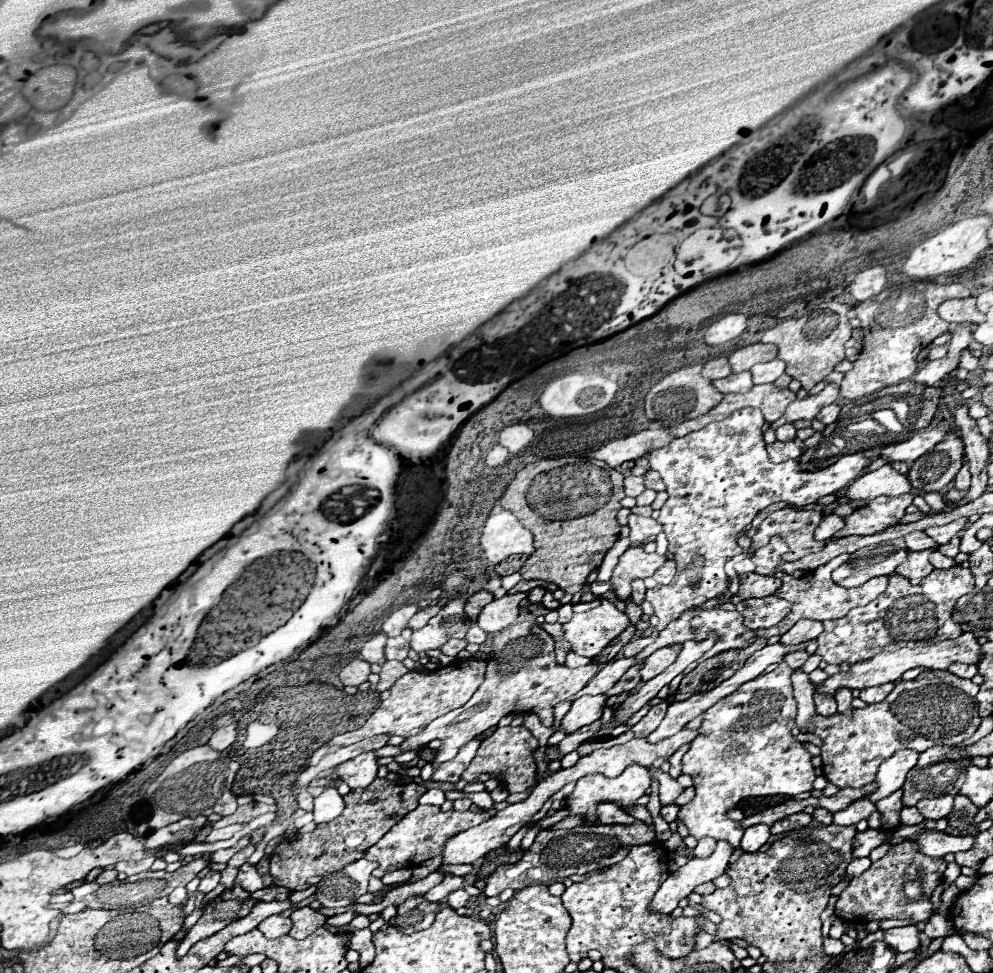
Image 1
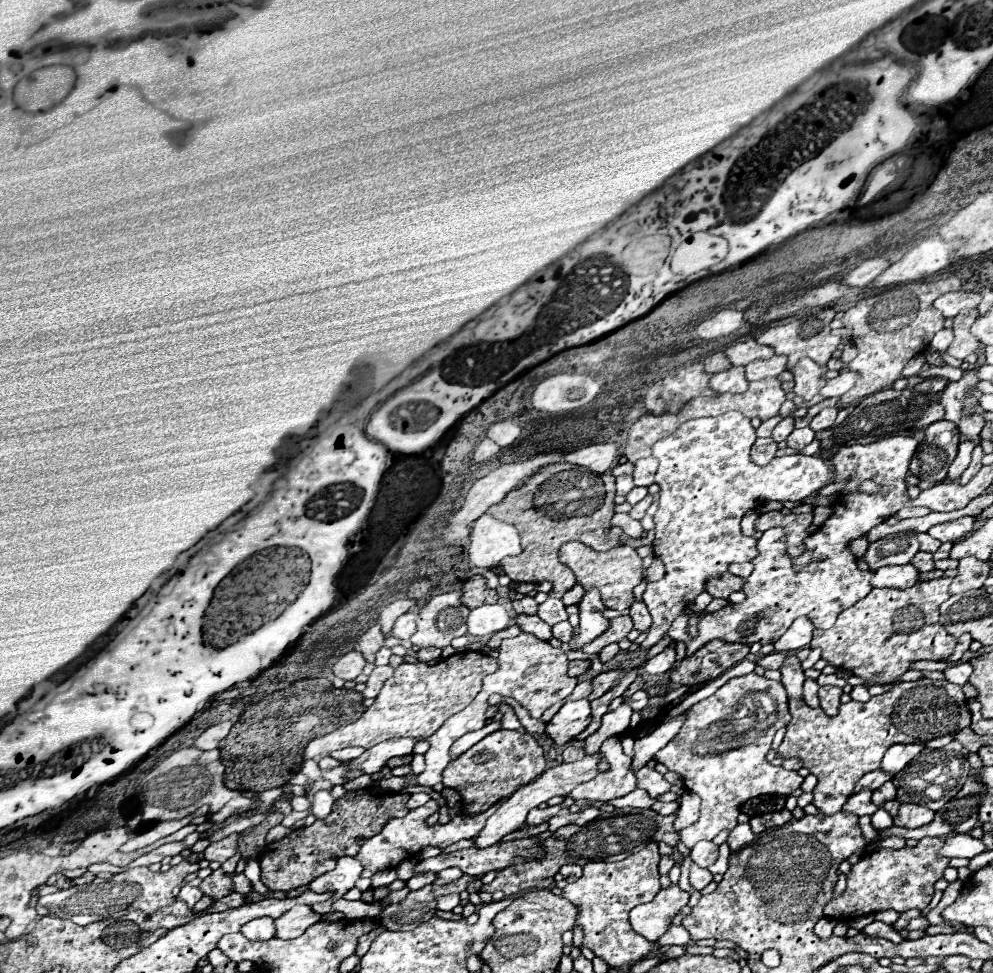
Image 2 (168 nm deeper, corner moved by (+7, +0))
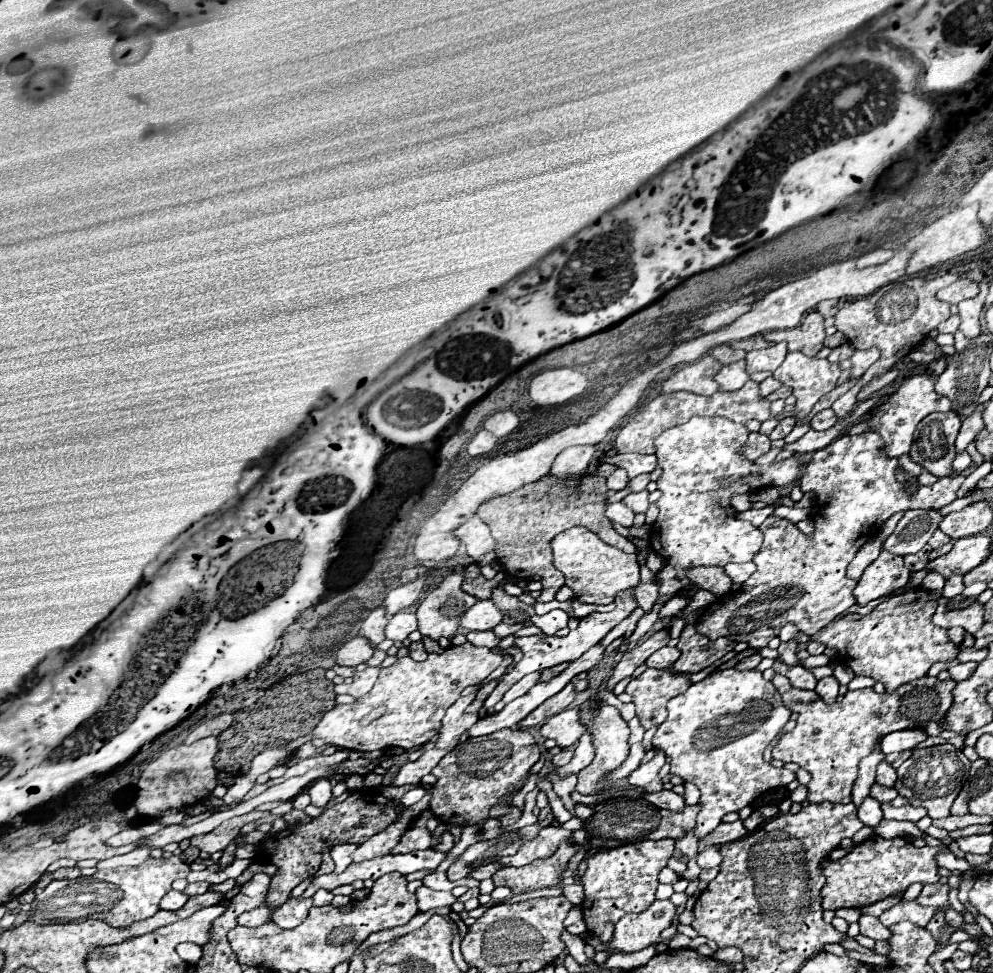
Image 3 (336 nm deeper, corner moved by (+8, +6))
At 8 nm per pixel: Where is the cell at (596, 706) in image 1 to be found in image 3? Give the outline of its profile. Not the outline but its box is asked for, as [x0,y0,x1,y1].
[541,706,587,748]

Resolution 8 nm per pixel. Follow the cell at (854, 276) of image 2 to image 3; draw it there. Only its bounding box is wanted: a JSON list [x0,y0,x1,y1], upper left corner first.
[857,248,893,268]

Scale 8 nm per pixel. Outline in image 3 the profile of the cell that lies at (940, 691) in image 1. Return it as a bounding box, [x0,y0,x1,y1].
[773,674,957,804]

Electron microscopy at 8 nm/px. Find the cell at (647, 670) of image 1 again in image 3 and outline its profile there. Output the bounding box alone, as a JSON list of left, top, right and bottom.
[647,646,679,668]

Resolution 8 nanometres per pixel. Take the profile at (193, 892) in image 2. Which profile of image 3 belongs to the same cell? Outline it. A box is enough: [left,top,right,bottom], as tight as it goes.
[161,890,189,910]

